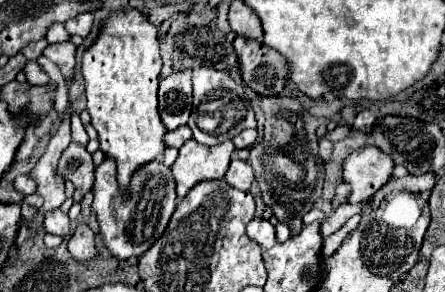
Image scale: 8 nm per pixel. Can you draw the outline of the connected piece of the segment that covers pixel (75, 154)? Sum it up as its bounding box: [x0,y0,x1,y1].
[58,141,94,203]

